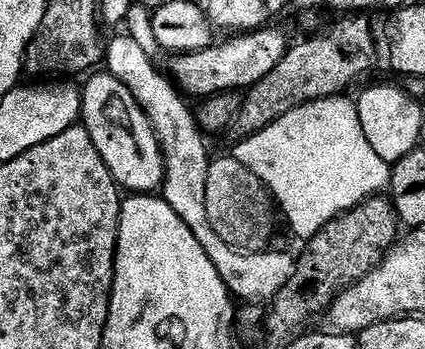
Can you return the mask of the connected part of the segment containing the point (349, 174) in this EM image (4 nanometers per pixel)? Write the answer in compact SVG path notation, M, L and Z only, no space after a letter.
M346 96L321 98L304 104L280 116L280 120L268 124L268 128L241 139L238 147L232 150L233 158L240 160L244 168L256 172L270 189L281 217L282 214L286 217L291 232L301 240L316 236L316 232L324 229L334 218L347 214L367 198L381 195L390 185L391 163L380 160L380 156L372 152L372 144L368 144L368 136L364 136L360 124L357 105L348 99Z

